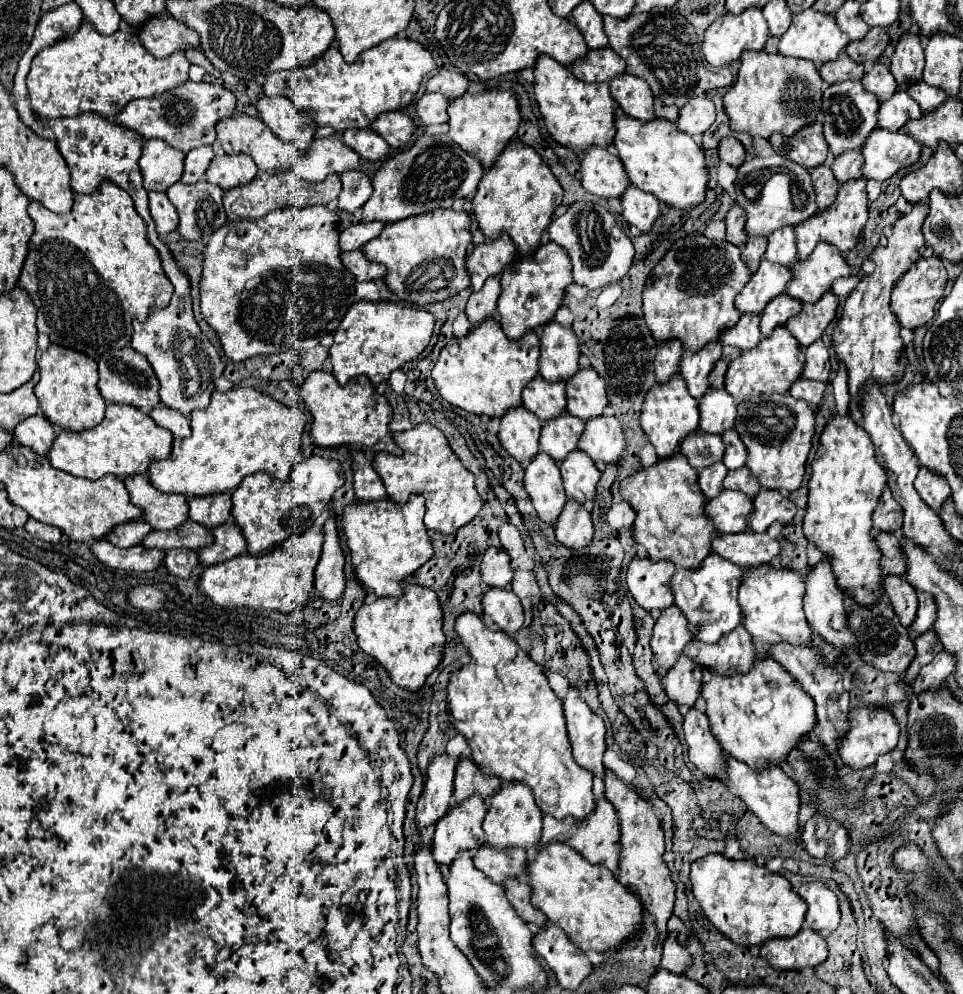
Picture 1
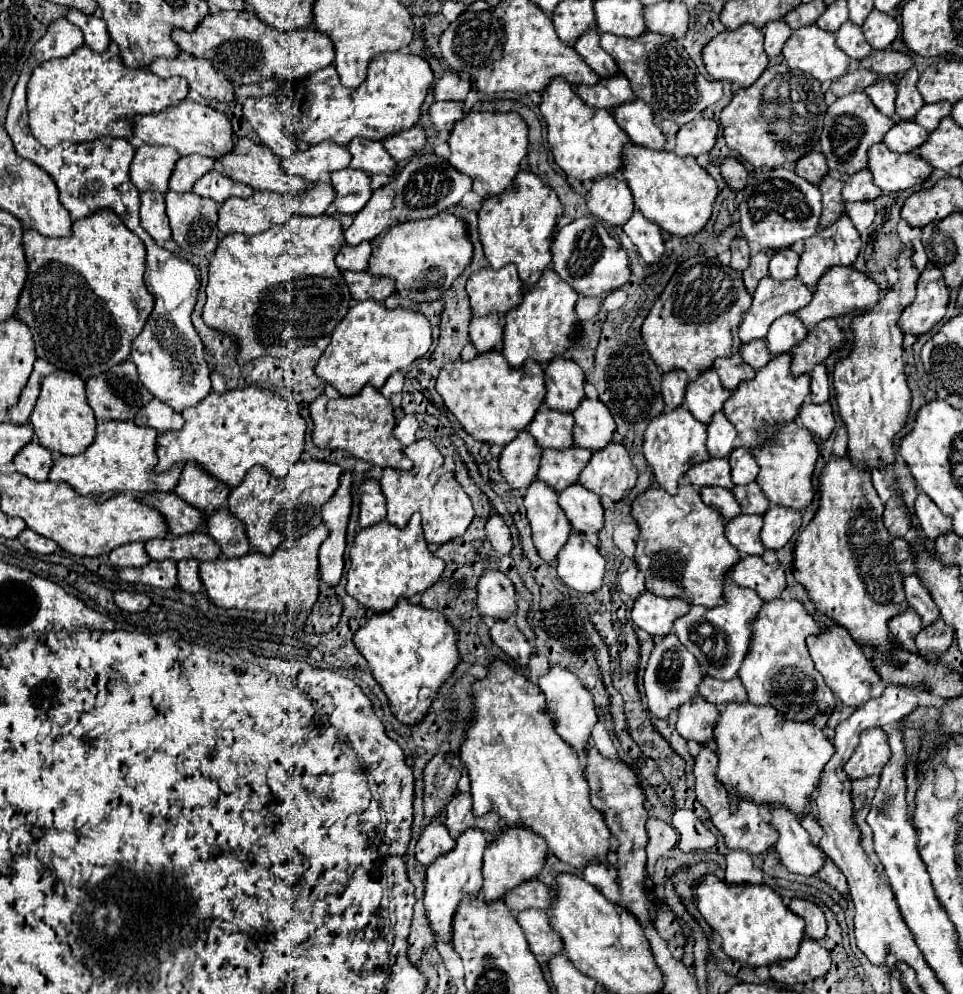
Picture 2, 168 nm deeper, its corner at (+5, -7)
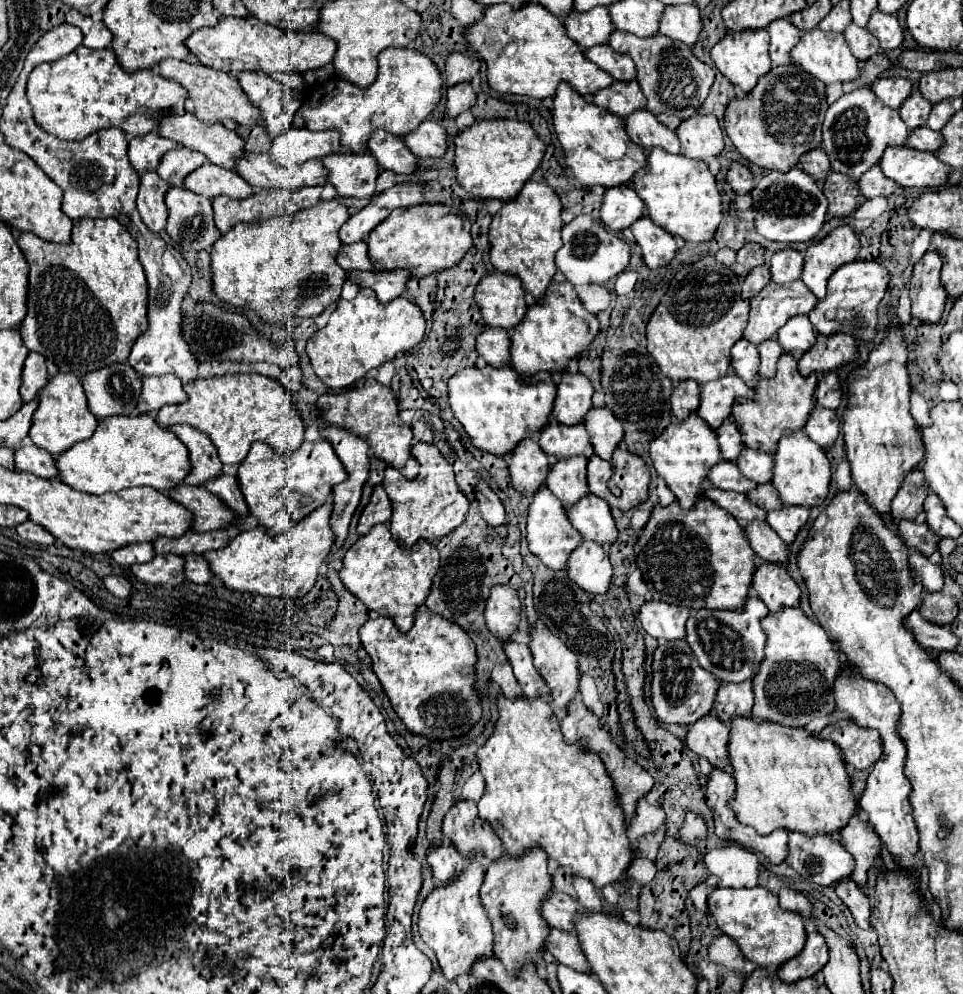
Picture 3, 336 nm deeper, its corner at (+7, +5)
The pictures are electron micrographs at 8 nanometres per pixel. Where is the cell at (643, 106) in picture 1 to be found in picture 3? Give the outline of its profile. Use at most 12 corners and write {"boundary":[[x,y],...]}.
{"boundary":[[648,109],[626,117],[626,133],[644,149],[680,153],[676,133]]}

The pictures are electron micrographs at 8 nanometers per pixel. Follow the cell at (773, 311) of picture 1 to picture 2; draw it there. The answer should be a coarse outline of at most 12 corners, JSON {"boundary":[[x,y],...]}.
{"boundary":[[796,315],[772,323],[766,343],[772,355],[790,353],[808,335]]}

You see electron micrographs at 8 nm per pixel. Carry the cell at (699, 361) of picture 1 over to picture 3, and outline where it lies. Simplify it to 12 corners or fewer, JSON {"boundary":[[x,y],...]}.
{"boundary":[[738,375],[700,385],[698,415],[712,429],[730,417],[736,397],[754,391]]}

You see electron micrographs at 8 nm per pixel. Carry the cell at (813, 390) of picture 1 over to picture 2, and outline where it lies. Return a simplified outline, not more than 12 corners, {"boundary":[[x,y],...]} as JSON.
{"boundary":[[804,403],[798,415],[816,441],[836,427],[828,403]]}

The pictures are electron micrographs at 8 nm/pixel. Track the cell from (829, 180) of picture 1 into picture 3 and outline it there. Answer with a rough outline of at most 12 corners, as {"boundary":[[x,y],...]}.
{"boundary":[[836,171],[826,177],[828,213],[844,217],[864,201],[856,181]]}

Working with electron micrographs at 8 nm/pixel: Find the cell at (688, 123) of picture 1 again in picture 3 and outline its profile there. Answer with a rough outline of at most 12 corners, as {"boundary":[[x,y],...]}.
{"boundary":[[692,115],[676,135],[682,155],[708,159],[724,139],[714,115]]}

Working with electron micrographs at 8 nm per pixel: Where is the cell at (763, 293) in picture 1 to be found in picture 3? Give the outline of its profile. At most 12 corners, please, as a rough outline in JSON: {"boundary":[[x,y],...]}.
{"boundary":[[800,281],[768,283],[752,301],[744,337],[758,345],[818,299]]}

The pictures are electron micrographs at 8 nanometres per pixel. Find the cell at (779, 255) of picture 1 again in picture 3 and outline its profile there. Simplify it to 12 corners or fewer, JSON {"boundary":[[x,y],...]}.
{"boundary":[[792,247],[770,261],[774,283],[800,277],[804,255]]}

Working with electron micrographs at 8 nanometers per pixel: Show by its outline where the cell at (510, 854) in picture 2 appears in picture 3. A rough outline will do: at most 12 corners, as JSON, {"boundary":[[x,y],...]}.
{"boundary":[[540,847],[486,869],[480,901],[494,955],[536,961],[552,883]]}

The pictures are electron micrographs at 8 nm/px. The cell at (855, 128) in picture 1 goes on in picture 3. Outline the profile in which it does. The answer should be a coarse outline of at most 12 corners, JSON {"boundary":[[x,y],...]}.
{"boundary":[[860,87],[826,111],[832,171],[860,179],[906,145],[898,111]]}

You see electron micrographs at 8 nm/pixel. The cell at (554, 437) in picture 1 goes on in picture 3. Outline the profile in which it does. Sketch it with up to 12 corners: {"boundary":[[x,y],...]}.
{"boundary":[[584,455],[550,465],[546,485],[564,509],[588,493]]}

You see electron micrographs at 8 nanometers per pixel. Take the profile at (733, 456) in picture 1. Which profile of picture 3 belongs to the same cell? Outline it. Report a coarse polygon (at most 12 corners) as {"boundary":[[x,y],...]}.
{"boundary":[[742,447],[736,465],[754,483],[770,481],[770,453]]}

